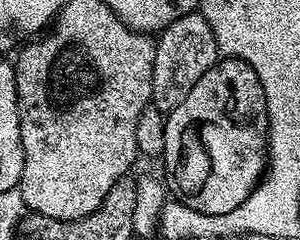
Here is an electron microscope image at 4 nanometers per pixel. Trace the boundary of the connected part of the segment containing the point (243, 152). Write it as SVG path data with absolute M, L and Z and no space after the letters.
M219 59L198 79L196 86L188 90L184 102L169 109L165 123L160 162L166 167L164 180L169 195L192 210L200 210L205 216L219 216L236 210L262 179L268 159L270 127L264 86L260 86L260 78L256 78L252 66L243 60Z

